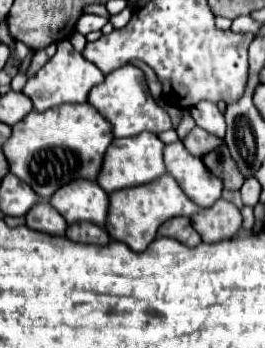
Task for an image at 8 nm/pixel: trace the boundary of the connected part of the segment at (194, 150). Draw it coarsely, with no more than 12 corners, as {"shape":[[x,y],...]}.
{"shape":[[198,126],[184,138],[184,146],[196,158],[220,148],[224,140]]}

